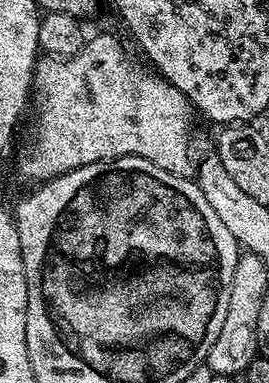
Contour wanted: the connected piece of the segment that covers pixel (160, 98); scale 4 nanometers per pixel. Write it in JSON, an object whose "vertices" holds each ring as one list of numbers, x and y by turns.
{"vertices":[[96,34,93,38,91,35,81,50,69,58,41,57,32,72,30,114,32,110,36,121,32,126,32,151,21,156,17,172,31,184,39,184,95,162,138,156,158,164,158,168,166,168,166,172,191,175,194,158,192,162,188,141,192,138,194,107,178,88,144,66,139,66,112,34]]}

